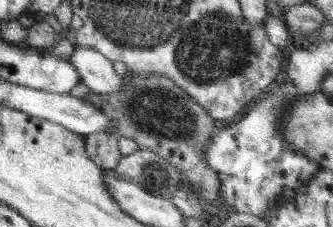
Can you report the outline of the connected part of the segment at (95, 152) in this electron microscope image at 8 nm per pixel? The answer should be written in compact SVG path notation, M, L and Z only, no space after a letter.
M96 132L85 136L86 153L90 161L100 166L102 170L112 169L118 165L122 158L118 138L111 134Z

